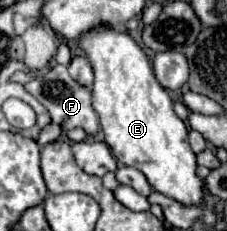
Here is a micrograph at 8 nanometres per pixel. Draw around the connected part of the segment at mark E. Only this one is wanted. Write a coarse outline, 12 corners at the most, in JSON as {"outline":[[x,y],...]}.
{"outline":[[82,33],[92,105],[116,159],[200,205],[188,129],[142,47]]}

